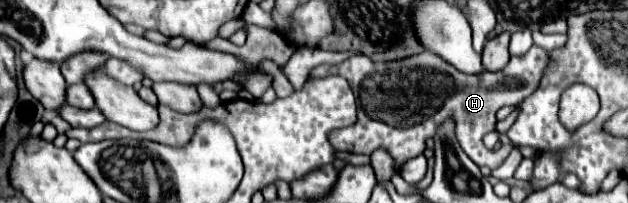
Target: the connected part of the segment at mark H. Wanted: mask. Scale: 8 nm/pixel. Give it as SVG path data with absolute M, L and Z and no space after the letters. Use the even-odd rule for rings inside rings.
M532 45L528 53L510 59L510 63L496 73L484 71L480 75L464 75L442 57L424 51L414 57L396 61L396 63L374 63L366 55L352 55L338 65L318 65L310 77L328 77L328 75L342 75L348 79L356 101L358 101L358 121L340 131L332 131L330 139L338 151L348 153L364 153L370 155L376 147L386 147L392 157L402 165L406 159L424 153L426 139L434 135L438 123L442 123L440 111L446 107L444 115L456 119L456 131L464 153L478 165L488 165L496 169L508 157L513 149L511 145L503 145L499 149L486 149L482 143L484 135L496 129L496 111L506 105L518 105L528 95L532 95L544 71L550 63L550 53L538 45ZM400 85L406 89L400 93ZM432 97L432 99L420 99ZM390 123L390 127L384 127Z

